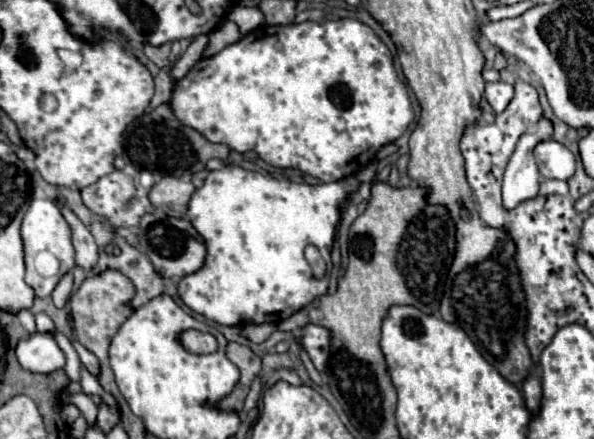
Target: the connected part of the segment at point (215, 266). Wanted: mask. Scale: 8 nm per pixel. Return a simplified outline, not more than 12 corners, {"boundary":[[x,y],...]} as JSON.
{"boundary":[[223,164],[185,218],[205,264],[179,296],[223,326],[281,322],[327,292],[353,176]]}

